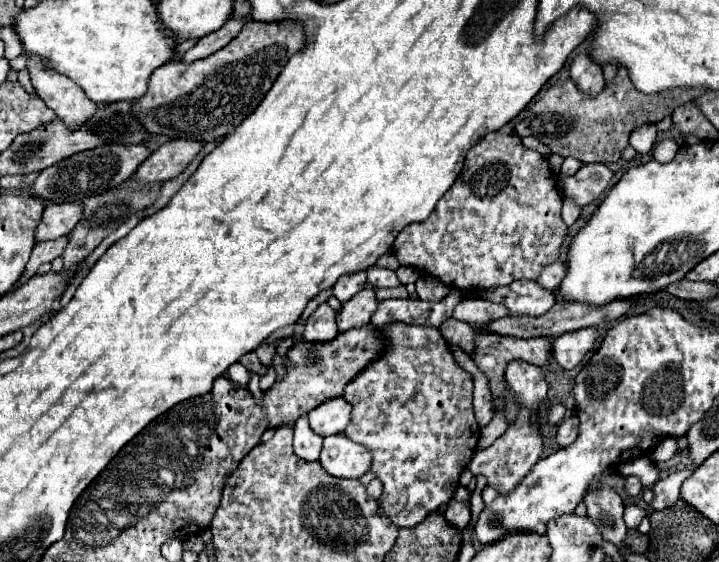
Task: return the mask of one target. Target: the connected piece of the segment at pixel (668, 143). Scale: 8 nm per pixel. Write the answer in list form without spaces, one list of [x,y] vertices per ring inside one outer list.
[[[664,139],[654,146],[653,158],[660,163],[668,163],[675,157],[678,149],[679,145],[675,141]]]

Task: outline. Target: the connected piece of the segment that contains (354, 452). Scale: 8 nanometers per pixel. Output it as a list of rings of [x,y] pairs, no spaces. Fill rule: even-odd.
[[[336,434],[324,438],[320,462],[324,470],[336,478],[360,478],[368,472],[372,456],[362,444]]]

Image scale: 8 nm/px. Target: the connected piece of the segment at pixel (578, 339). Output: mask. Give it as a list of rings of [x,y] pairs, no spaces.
[[[584,328],[562,334],[552,344],[552,360],[564,370],[572,370],[592,350],[596,338],[598,338],[596,328]]]

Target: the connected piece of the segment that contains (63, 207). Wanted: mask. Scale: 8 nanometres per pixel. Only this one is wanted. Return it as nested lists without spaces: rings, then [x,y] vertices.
[[[52,204],[46,206],[40,218],[40,224],[34,228],[36,242],[42,240],[56,240],[64,234],[68,234],[78,220],[82,218],[82,206],[80,204]]]

